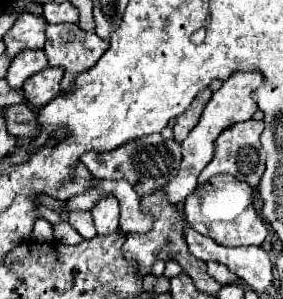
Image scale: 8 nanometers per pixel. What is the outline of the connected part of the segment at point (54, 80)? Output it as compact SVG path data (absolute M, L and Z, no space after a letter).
M45 68L33 74L31 78L27 78L23 90L29 106L41 108L49 104L53 98L57 98L61 94L61 86L59 86L61 76L63 76L63 68Z

